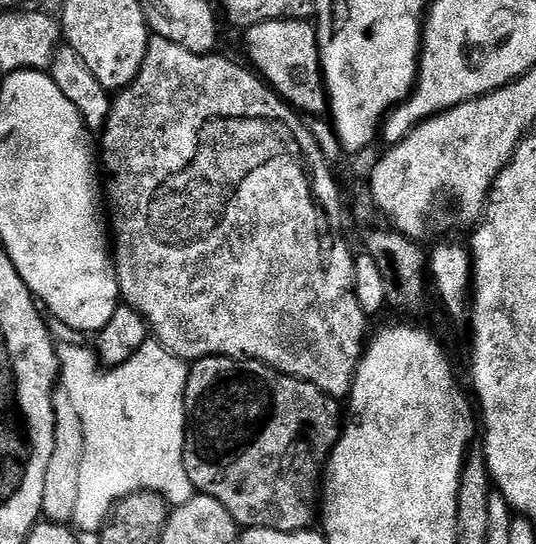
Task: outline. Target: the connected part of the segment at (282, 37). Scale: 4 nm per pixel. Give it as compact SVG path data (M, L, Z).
M269 20L251 24L245 32L246 56L251 60L249 63L253 71L291 108L307 117L325 117L328 112L328 97L326 79L322 76L317 27L310 20Z

